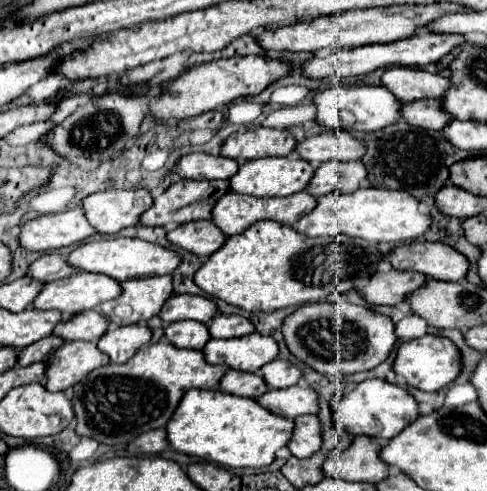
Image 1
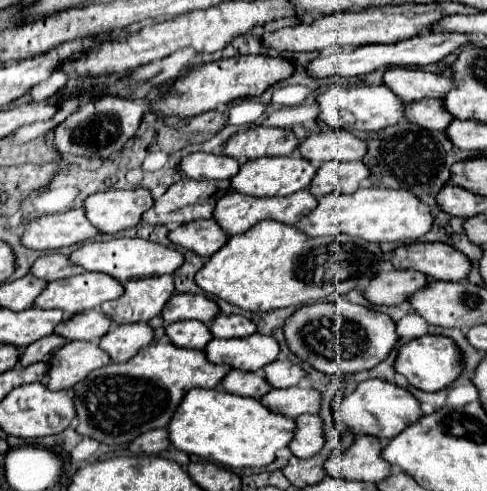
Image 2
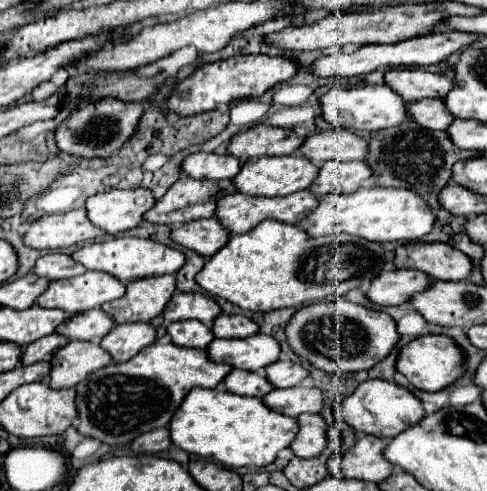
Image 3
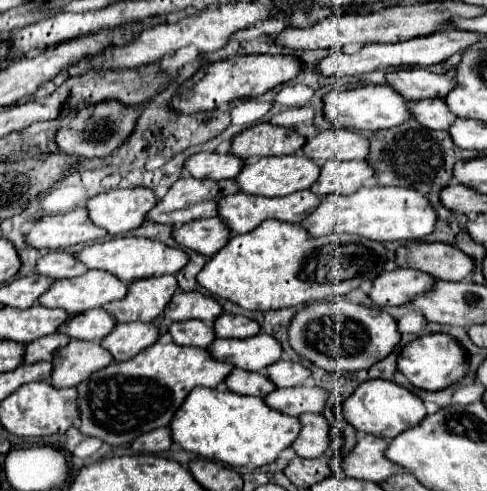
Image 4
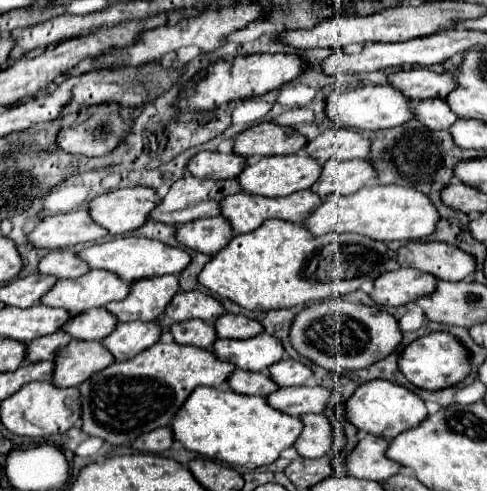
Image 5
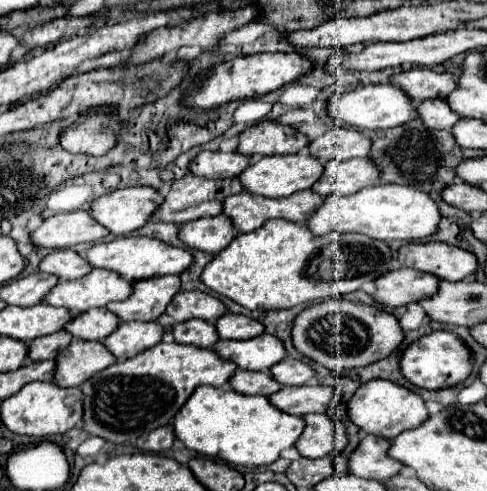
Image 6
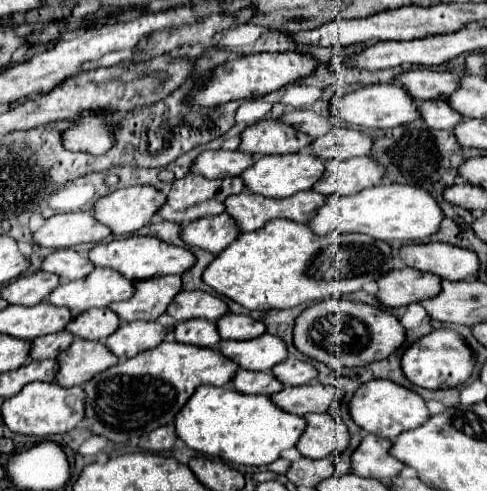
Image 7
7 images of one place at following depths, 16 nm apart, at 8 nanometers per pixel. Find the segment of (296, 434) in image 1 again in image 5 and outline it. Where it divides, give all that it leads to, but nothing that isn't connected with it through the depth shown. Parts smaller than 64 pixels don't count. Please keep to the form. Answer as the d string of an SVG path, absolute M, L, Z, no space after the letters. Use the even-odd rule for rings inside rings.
M304 414L300 420L304 428L292 446L302 458L324 456L334 444L334 424L324 414Z

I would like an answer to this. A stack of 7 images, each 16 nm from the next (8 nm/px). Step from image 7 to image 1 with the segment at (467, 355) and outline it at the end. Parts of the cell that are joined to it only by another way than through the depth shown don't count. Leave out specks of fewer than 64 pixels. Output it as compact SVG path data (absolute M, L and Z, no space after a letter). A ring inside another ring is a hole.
M432 334L400 344L394 360L394 372L402 376L410 386L424 392L436 392L446 388L460 374L460 368L462 368L462 362L460 362L458 348L448 338L432 336Z

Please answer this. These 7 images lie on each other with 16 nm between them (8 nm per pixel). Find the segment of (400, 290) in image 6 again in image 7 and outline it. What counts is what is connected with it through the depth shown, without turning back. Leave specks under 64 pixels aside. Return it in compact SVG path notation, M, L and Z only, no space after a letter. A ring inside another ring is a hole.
M400 268L388 272L388 276L380 276L376 280L376 300L388 308L408 306L412 302L420 302L432 298L440 292L440 278L428 272L416 272L414 268Z

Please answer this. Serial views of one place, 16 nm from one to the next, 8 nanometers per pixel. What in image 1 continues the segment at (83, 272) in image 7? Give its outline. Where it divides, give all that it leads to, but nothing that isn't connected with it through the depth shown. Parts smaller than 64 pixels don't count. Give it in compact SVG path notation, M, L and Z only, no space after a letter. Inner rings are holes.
M42 254L36 262L28 266L26 276L40 282L54 282L64 276L74 274L74 268L68 268L68 262L60 254Z

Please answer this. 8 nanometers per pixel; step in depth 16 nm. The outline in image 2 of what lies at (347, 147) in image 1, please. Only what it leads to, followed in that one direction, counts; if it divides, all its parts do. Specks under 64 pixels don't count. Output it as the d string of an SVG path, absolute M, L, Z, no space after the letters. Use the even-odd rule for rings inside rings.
M326 130L304 138L302 144L298 144L298 152L314 166L320 166L328 160L362 160L366 144L350 132Z

